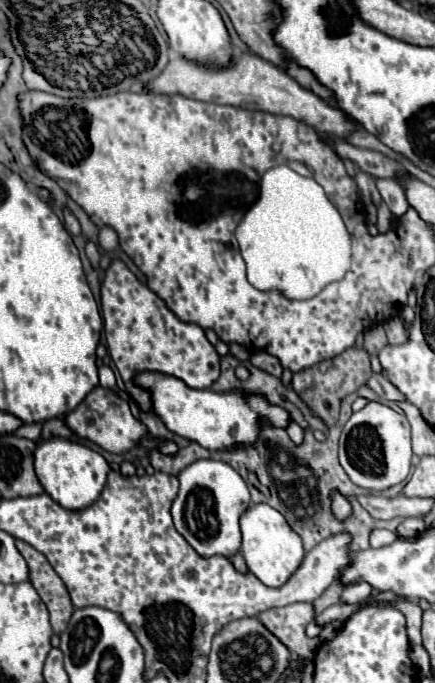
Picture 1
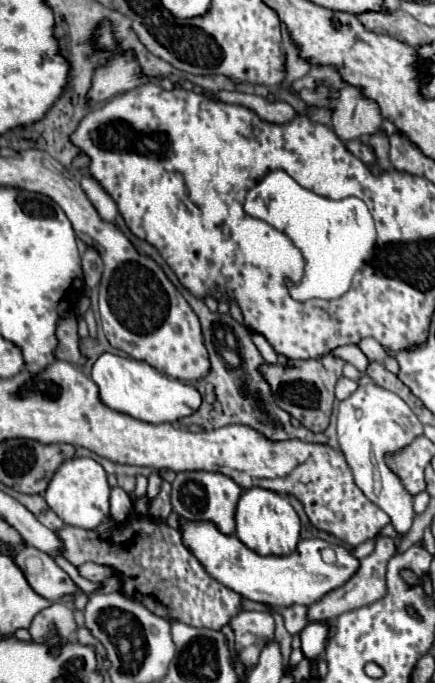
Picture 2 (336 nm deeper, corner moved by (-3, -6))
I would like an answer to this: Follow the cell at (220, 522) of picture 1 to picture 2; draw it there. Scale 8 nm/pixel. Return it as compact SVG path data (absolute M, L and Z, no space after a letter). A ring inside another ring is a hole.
M178 472L174 482L172 482L172 494L170 494L170 502L172 502L172 510L188 520L188 522L214 522L214 526L230 536L236 530L236 506L238 500L242 496L242 488L228 476L220 474L220 472Z

